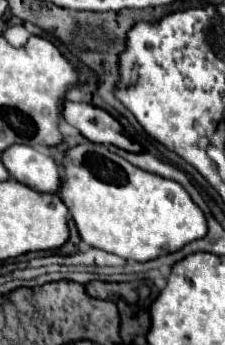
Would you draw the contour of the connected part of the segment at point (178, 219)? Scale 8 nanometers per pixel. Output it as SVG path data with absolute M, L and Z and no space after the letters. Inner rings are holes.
M85 141L69 149L63 165L65 165L65 177L63 177L59 195L69 207L71 217L75 219L81 239L89 243L91 247L119 255L127 261L145 263L155 257L175 253L187 243L207 235L207 219L203 211L193 203L189 193L177 181L143 171L115 153L103 153L103 147L91 141Z

